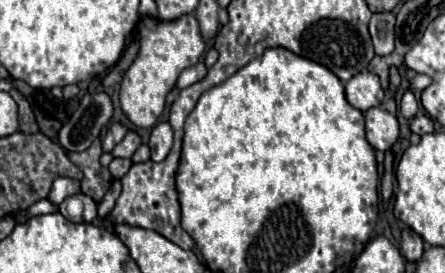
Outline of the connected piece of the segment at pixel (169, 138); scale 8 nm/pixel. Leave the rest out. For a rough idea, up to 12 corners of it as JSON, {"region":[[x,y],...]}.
{"region":[[167,122],[153,126],[149,136],[151,160],[161,162],[173,146]]}

